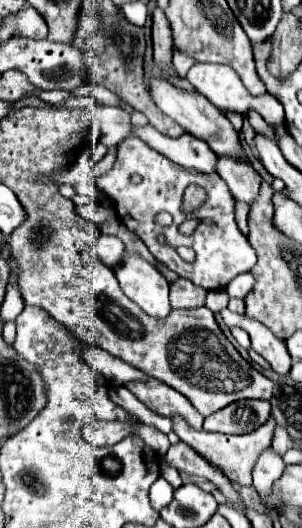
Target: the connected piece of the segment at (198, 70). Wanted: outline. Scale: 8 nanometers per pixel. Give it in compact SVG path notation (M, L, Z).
M195 63L185 79L195 87L197 93L207 97L221 111L247 113L247 109L257 109L259 113L267 111L267 95L253 97L247 93L239 75L227 65L213 63Z

